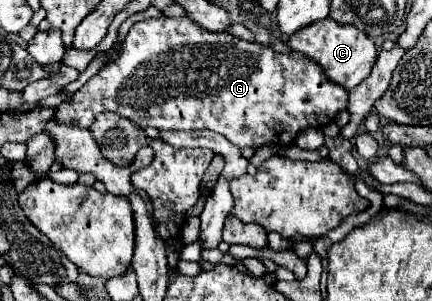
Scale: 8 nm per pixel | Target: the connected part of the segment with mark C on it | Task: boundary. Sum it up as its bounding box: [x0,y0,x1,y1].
[287,19,377,89]

